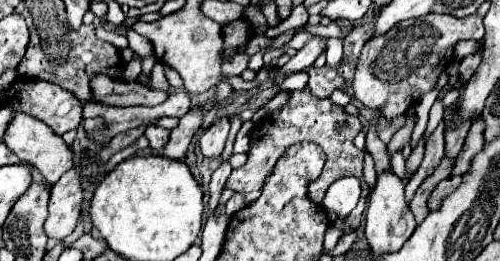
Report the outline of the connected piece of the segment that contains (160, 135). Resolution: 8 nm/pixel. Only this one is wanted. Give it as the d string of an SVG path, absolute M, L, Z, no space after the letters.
M148 125L146 127L146 133L144 133L150 141L150 147L152 149L162 149L166 143L168 143L168 137L170 137L170 129L162 129L158 125Z

